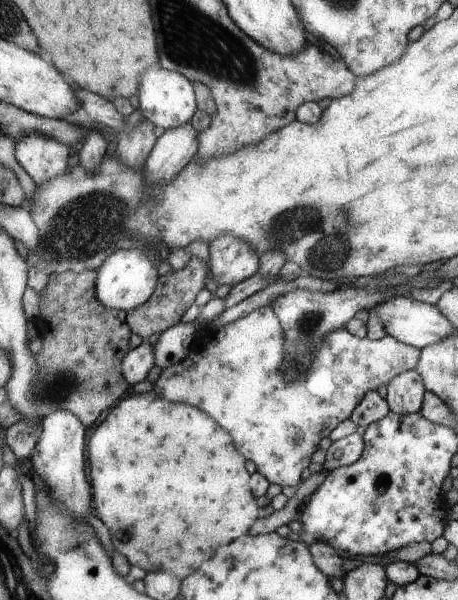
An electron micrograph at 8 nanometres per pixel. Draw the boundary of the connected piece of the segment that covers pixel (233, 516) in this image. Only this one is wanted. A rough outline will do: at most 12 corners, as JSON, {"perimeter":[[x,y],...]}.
{"perimeter":[[130,393],[90,431],[92,510],[186,578],[250,532],[230,434]]}

